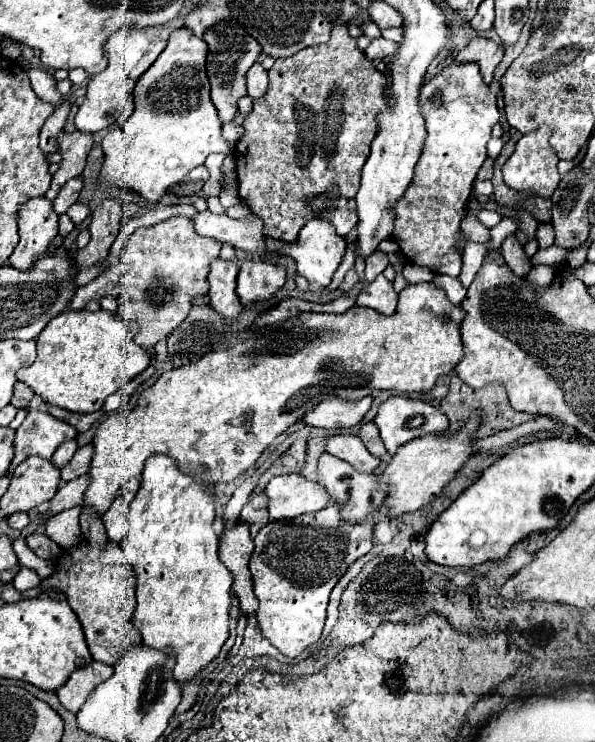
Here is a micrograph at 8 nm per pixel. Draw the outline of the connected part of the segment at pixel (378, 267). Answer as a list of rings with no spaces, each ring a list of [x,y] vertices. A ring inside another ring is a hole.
[[[375,251],[373,257],[367,257],[365,261],[365,275],[367,275],[367,283],[371,283],[377,275],[381,275],[385,271],[385,267],[389,265],[389,259],[385,253]]]

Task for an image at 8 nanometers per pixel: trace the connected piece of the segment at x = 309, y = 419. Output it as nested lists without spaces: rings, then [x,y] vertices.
[[[367,395],[359,401],[343,401],[339,397],[329,397],[323,403],[319,403],[313,411],[309,411],[303,421],[313,427],[323,429],[349,429],[365,417],[365,413],[371,407],[373,397]]]

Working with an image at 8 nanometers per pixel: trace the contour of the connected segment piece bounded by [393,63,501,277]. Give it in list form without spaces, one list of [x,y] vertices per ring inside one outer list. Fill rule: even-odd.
[[[453,63],[421,89],[421,115],[429,135],[415,167],[415,177],[395,207],[393,239],[407,261],[429,267],[435,273],[459,277],[461,249],[467,243],[463,233],[457,239],[459,223],[467,215],[473,181],[487,159],[491,129],[501,117],[497,95],[483,81],[477,63]]]

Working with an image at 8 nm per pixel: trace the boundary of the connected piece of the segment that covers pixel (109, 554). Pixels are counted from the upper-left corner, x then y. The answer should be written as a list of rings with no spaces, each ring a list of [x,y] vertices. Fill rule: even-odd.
[[[85,543],[83,547],[65,549],[55,565],[57,571],[41,581],[41,585],[47,591],[57,589],[67,595],[67,603],[83,625],[93,659],[115,667],[133,645],[141,643],[141,635],[131,619],[135,611],[135,581],[123,549],[117,543],[107,543],[107,547],[99,551],[91,543]]]

